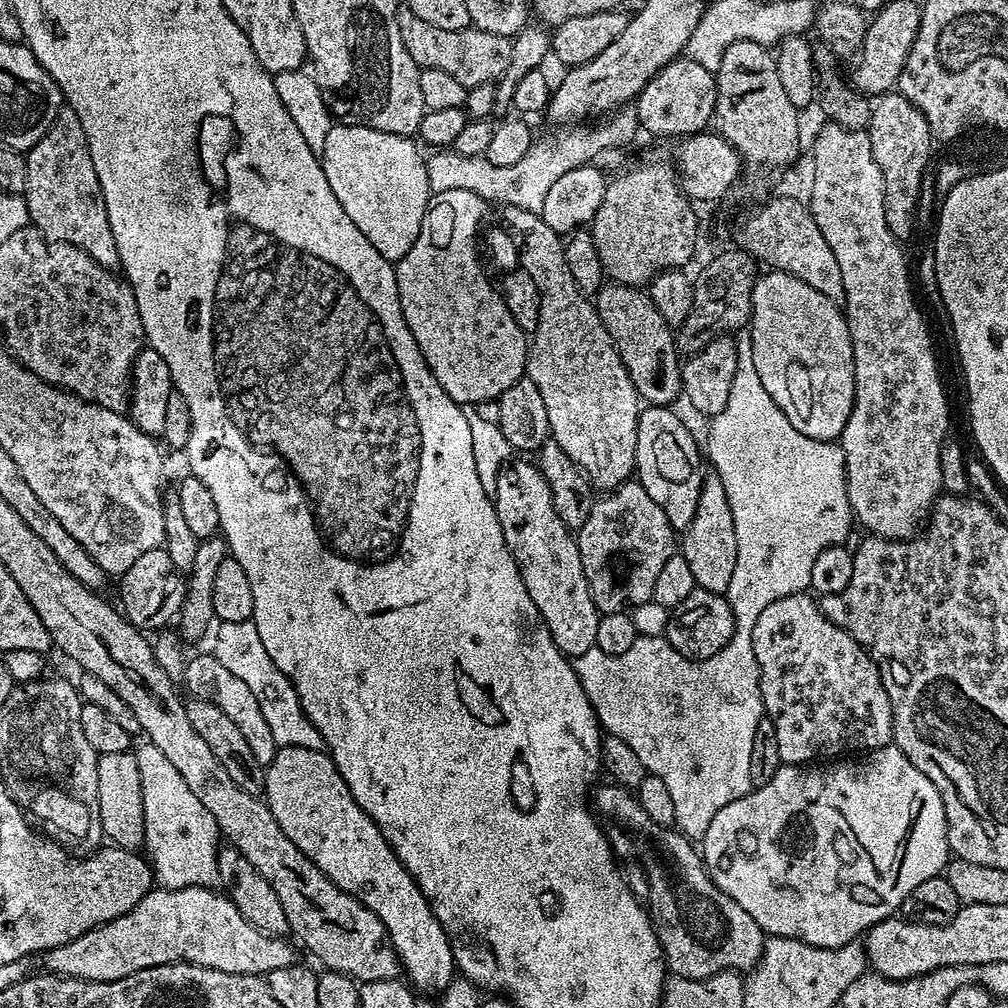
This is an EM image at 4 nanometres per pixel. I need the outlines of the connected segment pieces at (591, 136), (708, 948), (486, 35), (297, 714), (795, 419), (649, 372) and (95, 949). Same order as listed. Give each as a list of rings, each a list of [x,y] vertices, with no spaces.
[[[625,106],[592,126],[592,129],[588,129],[588,126],[564,126],[559,129],[560,133],[552,132],[541,140],[540,137],[533,139],[530,150],[526,150],[525,156],[514,162],[514,166],[494,166],[494,162],[483,155],[467,156],[455,150],[433,151],[433,156],[429,155],[426,160],[428,187],[433,193],[442,190],[470,190],[470,194],[478,194],[486,202],[492,203],[493,200],[499,206],[543,213],[550,186],[554,186],[562,174],[583,164],[593,163],[597,159],[595,156],[600,156],[611,148],[626,147],[635,138],[636,132],[641,131],[640,120],[632,106]]]
[[[615,782],[601,783],[594,792],[594,815],[604,830],[604,837],[612,846],[612,851],[620,858],[635,858],[640,862],[649,876],[650,894],[646,907],[652,917],[652,925],[664,952],[664,963],[672,976],[681,976],[691,980],[704,980],[725,970],[752,970],[764,954],[766,933],[760,929],[758,922],[734,902],[716,883],[708,877],[704,869],[704,857],[697,845],[675,827],[659,824],[642,810],[635,795],[629,789]]]
[[[403,6],[396,12],[396,17],[398,34],[402,34],[402,46],[406,46],[406,54],[414,58],[420,69],[442,70],[451,74],[457,82],[462,82],[462,86],[474,88],[499,80],[506,66],[510,66],[512,41],[509,37],[471,26],[462,30],[442,30]]]
[[[252,619],[246,622],[220,622],[215,625],[216,645],[210,648],[211,655],[226,666],[238,677],[241,682],[254,693],[258,707],[269,724],[270,730],[274,733],[274,742],[277,749],[282,748],[305,748],[306,750],[321,750],[324,748],[324,740],[318,734],[314,722],[306,718],[302,706],[298,702],[298,694],[294,686],[270,662],[270,654],[266,654],[266,646],[262,646],[262,638],[258,635],[258,626],[254,626]]]
[[[772,270],[767,274],[769,276],[761,275],[757,279],[752,291],[750,331],[758,378],[762,378],[762,386],[766,386],[770,398],[778,402],[782,414],[790,418],[794,430],[802,430],[806,438],[835,441],[850,418],[856,389],[852,339],[845,313],[841,305],[830,302],[830,298],[788,272]]]
[[[608,282],[595,293],[594,303],[641,401],[652,406],[675,405],[675,400],[679,401],[682,396],[682,357],[676,351],[673,325],[658,314],[658,306],[654,306],[652,297],[640,288]]]
[[[193,886],[191,888],[162,888],[148,892],[126,914],[114,918],[110,922],[100,924],[83,932],[78,938],[66,942],[62,946],[54,946],[43,953],[42,960],[53,976],[69,976],[90,982],[114,982],[118,978],[126,978],[138,970],[146,970],[150,966],[163,964],[197,964],[203,968],[213,968],[229,972],[232,976],[246,974],[260,976],[270,970],[282,970],[282,966],[297,963],[298,956],[292,953],[289,941],[284,938],[267,936],[260,932],[242,914],[238,914],[238,906],[219,891]]]

